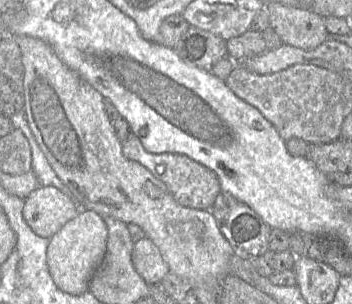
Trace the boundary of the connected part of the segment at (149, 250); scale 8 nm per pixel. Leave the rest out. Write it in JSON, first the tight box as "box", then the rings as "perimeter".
{"box":[132,237,170,285],"perimeter":[[[147,237],[135,243],[132,260],[136,271],[148,285],[160,284],[170,273],[159,248]]]}

